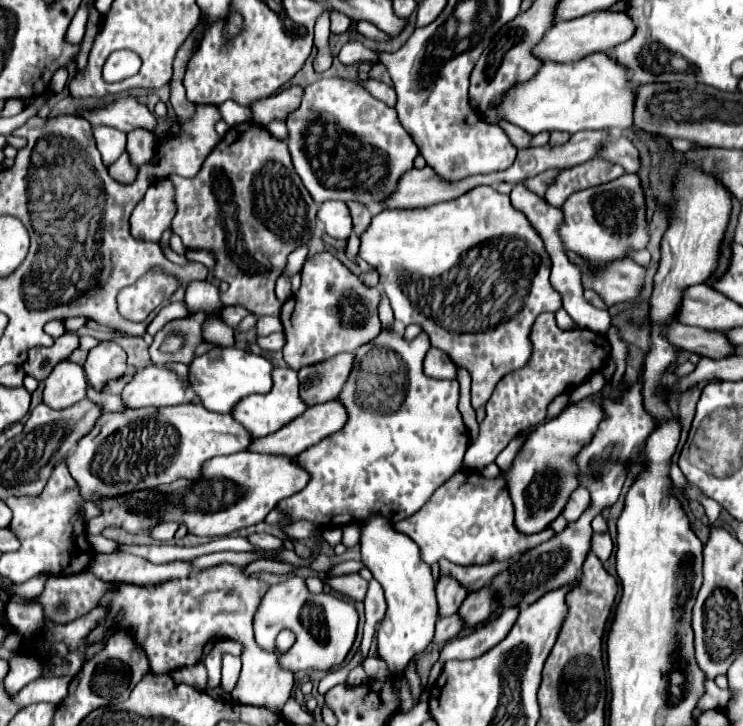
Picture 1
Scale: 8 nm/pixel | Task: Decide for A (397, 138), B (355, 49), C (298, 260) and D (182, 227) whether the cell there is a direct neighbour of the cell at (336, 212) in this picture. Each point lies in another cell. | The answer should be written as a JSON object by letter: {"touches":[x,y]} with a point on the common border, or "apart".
{"A":{"touches":[332,199]},"B":"apart","C":"apart","D":{"touches":[316,214]}}

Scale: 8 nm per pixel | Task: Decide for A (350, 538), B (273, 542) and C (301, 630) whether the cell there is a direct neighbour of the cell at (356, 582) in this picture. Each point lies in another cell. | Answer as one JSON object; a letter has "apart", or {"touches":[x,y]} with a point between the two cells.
{"A":"apart","B":"apart","C":{"touches":[345,597]}}

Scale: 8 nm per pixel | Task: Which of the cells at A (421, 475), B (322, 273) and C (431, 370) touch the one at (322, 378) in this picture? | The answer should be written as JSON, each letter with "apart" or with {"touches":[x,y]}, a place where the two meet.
{"A":{"touches":[348,375]},"B":{"touches":[325,359]},"C":"apart"}

